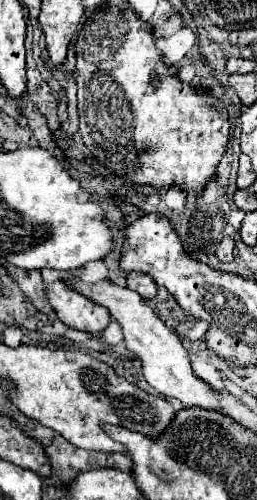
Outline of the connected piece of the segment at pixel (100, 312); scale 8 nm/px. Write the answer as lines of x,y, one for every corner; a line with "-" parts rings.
55,281
45,287
45,295
53,305
57,317
71,329
99,333
109,325
109,311
89,297
77,293
69,283

